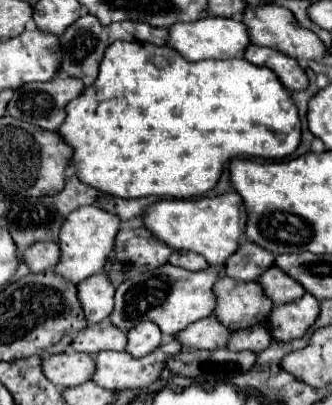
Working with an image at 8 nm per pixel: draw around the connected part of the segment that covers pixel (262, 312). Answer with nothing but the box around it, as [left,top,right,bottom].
[215,275,273,331]

